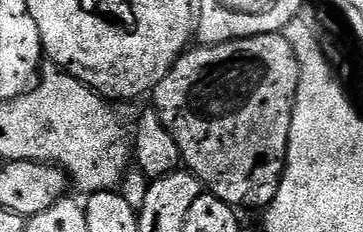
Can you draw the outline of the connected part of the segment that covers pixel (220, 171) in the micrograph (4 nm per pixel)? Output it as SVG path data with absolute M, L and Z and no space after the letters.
M282 34L249 36L247 40L230 40L227 44L191 47L183 52L182 57L174 63L173 70L154 87L152 93L153 111L158 113L160 122L172 134L172 138L182 155L181 163L184 165L185 171L192 173L202 183L203 189L209 195L234 205L235 209L238 210L243 210L242 208L259 208L259 210L269 208L276 198L276 190L280 190L282 176L286 172L286 151L290 145L290 127L294 113L294 99L298 93L298 83L300 82L300 66L296 62L295 45L290 40L286 41L284 37L285 35Z

